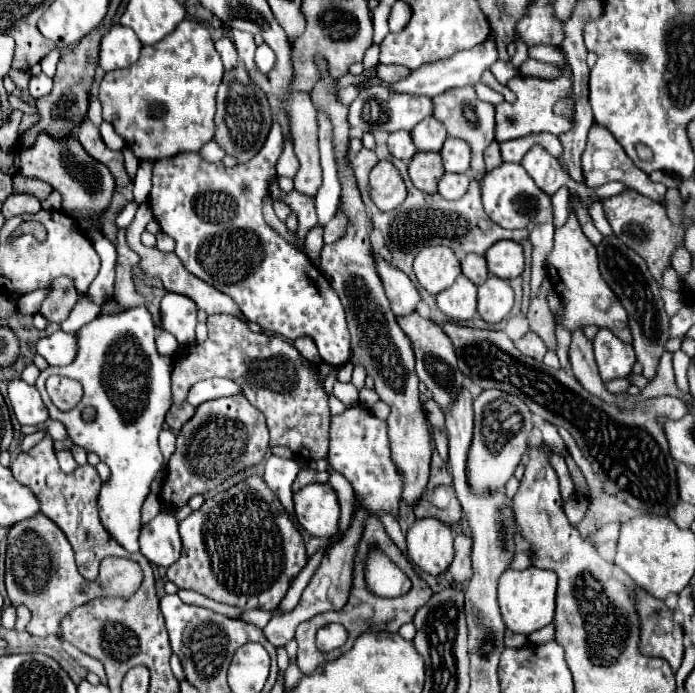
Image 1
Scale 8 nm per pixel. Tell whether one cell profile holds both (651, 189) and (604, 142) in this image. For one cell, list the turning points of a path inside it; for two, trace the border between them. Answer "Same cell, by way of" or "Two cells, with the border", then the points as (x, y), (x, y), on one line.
Same cell, by way of (629, 166)

